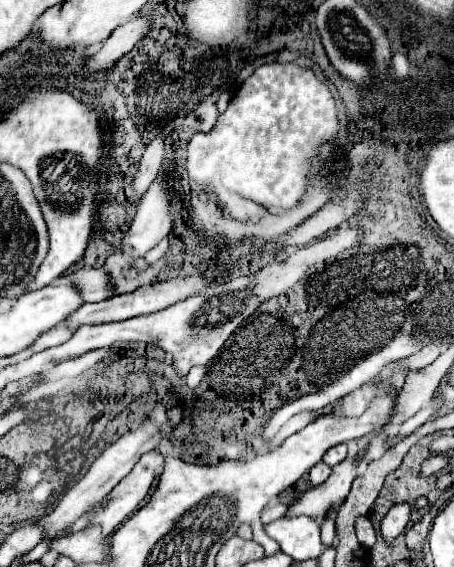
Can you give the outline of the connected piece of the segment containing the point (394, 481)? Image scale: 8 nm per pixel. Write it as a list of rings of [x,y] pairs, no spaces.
[[[430,434],[424,436],[422,440],[418,440],[418,444],[414,444],[408,454],[404,456],[400,468],[396,468],[394,472],[390,472],[384,480],[384,486],[376,498],[376,502],[372,504],[370,510],[370,520],[374,522],[374,528],[378,530],[382,518],[386,516],[386,512],[400,502],[408,502],[414,504],[418,496],[428,496],[428,492],[434,490],[434,478],[424,478],[420,476],[420,464],[426,456],[430,456],[430,442],[436,438],[438,434]]]

